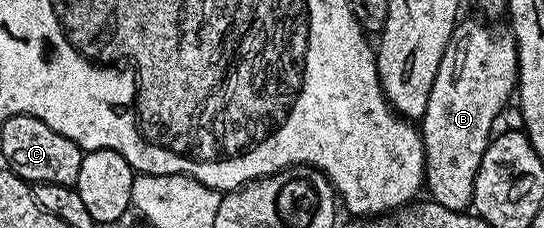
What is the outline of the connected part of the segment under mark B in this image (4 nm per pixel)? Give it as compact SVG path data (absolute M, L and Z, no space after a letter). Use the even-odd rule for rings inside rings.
M478 17L473 18L463 18L454 24L454 32L438 66L436 81L432 81L432 93L428 93L428 109L424 109L420 120L422 144L426 154L425 190L430 190L429 198L433 202L453 211L466 211L473 204L476 173L495 130L494 122L505 109L506 102L509 99L511 102L518 85L518 47L514 43L513 31L505 26L493 31L489 22Z

